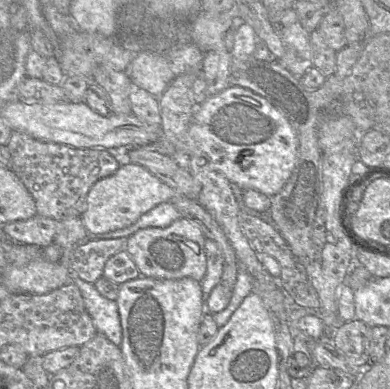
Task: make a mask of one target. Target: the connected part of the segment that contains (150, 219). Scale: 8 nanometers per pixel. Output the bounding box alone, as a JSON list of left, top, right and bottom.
[84,202,181,241]

